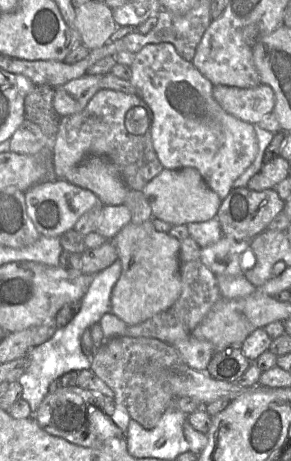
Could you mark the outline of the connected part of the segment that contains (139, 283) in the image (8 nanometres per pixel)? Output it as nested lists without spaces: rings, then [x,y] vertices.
[[[152,220],[142,224],[129,222],[112,239],[122,270],[111,293],[111,311],[128,326],[140,324],[170,308],[181,294],[179,271],[180,241],[155,229]]]

